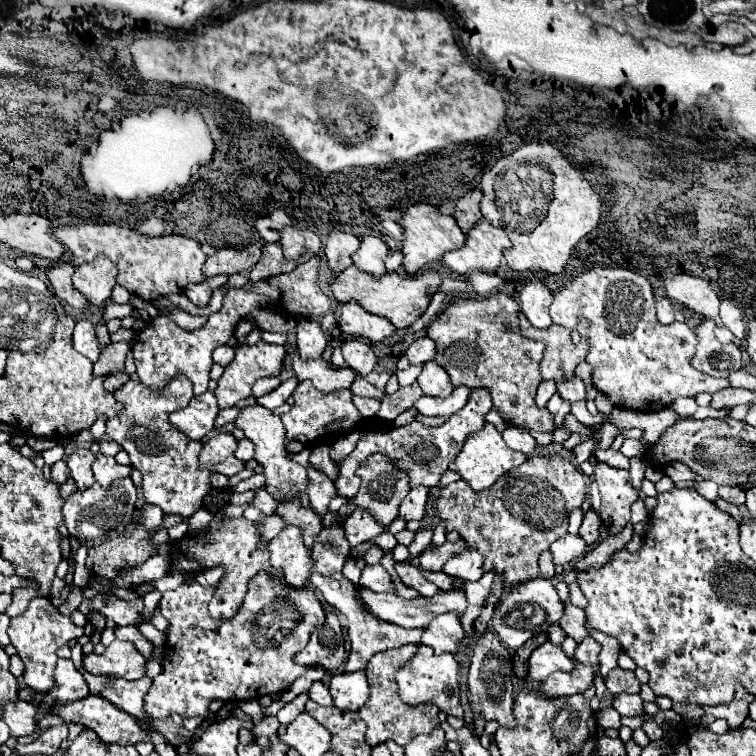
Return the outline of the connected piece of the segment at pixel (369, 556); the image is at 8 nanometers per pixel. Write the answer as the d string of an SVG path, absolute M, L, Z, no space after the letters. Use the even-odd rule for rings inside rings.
M373 544L369 550L365 550L365 552L355 552L355 554L349 554L351 558L363 558L367 564L377 564L379 560L381 560L381 556L383 556L383 550L377 546L377 544Z

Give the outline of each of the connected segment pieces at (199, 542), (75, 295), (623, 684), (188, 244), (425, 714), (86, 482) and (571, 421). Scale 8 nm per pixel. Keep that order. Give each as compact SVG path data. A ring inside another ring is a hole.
M225 506L213 516L209 528L197 532L195 536L185 536L179 542L171 544L171 568L169 574L199 574L203 570L211 570L217 566L225 568L225 574L215 588L215 594L209 602L208 610L215 620L231 620L235 612L239 610L239 604L243 604L243 596L247 594L247 584L253 576L259 574L259 570L265 570L269 576L275 576L279 584L283 584L283 572L275 572L271 568L269 556L267 556L267 544L261 548L261 532L257 530L257 524L251 520L239 518L225 518Z
M61 264L61 266L55 266L51 270L47 270L47 276L55 288L55 294L67 302L69 306L73 308L79 308L79 310L85 310L89 306L89 302L85 300L83 294L79 294L75 288L73 288L73 282L71 282L71 276L73 276L73 266L71 264Z
M617 668L617 672L609 674L607 680L605 680L609 692L613 696L619 696L619 694L639 694L639 680L635 676L633 670L623 670L623 668Z
M79 224L55 228L55 238L67 246L75 258L81 258L85 262L91 262L99 254L111 258L119 270L117 284L143 300L155 300L159 296L183 292L189 282L199 284L205 280L201 266L207 256L201 252L199 242L187 236L169 234L149 238L131 230L129 226L119 224Z
M407 644L403 648L395 648L395 650L387 650L387 652L377 652L365 672L367 672L367 680L371 682L371 698L363 704L363 708L359 708L359 716L365 720L367 724L367 734L365 740L371 746L377 746L381 742L393 740L399 746L405 746L411 738L419 736L419 734L427 734L431 732L437 724L439 724L439 708L437 706L409 706L399 698L399 686L395 684L395 672L407 664L407 660L411 660L415 656L419 648L415 644Z
M77 448L77 450L67 458L67 464L69 464L69 470L71 470L71 478L75 480L75 484L77 484L79 490L83 490L83 488L95 484L93 470L91 470L93 460L95 460L95 456L93 456L91 450L87 450L87 448Z
M571 413L565 416L566 428L572 432L579 432L584 438L584 442L589 439L589 429L581 424Z

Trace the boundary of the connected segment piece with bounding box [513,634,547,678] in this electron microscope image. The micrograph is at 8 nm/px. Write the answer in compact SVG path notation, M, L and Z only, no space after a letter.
M539 634L539 636L527 640L521 650L517 650L517 654L515 654L515 658L513 658L513 670L515 670L515 676L517 676L517 678L527 678L529 656L531 656L531 652L533 652L537 646L541 646L545 640L547 640L547 634Z

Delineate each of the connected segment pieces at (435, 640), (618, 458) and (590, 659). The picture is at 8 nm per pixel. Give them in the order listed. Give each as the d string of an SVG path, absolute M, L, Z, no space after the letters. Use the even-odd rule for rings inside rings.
M453 612L435 616L435 620L431 620L431 624L423 628L421 644L431 646L435 654L443 654L443 652L457 654L459 646L465 644L465 632L461 628L459 618Z
M613 448L597 450L595 456L597 456L599 462L609 464L611 468L623 468L623 470L629 470L629 458L625 458L621 452L617 452L617 450L613 450Z
M591 636L585 638L577 650L575 650L575 658L581 664L591 664L593 668L599 668L599 652L601 652L601 644L597 644Z

